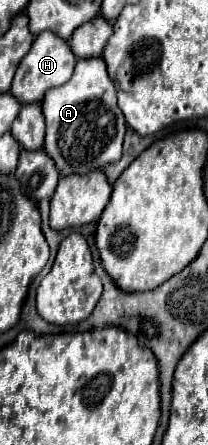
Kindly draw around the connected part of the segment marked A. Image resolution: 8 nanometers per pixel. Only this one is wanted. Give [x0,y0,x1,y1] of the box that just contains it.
[41,57,127,177]

